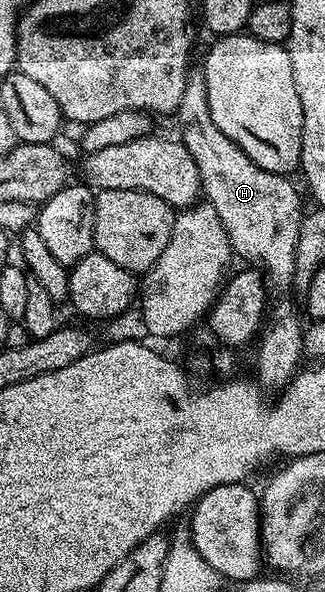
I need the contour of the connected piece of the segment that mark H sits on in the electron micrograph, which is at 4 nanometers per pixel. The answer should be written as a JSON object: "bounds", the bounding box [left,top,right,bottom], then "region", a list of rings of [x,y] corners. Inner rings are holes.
{"bounds":[175,68,300,286],"region":[[[196,68],[189,73],[186,92],[182,92],[180,107],[176,109],[175,117],[180,118],[179,141],[184,143],[184,147],[194,156],[194,164],[198,164],[200,173],[200,185],[203,197],[207,205],[218,212],[218,220],[228,233],[228,239],[232,245],[232,253],[237,259],[245,258],[245,263],[255,264],[266,275],[267,281],[276,286],[292,286],[296,276],[296,249],[298,248],[298,236],[300,235],[300,194],[296,191],[296,186],[291,181],[291,177],[266,172],[214,124],[214,116],[210,116],[210,104],[206,96],[206,84],[204,83],[203,69]]]}

